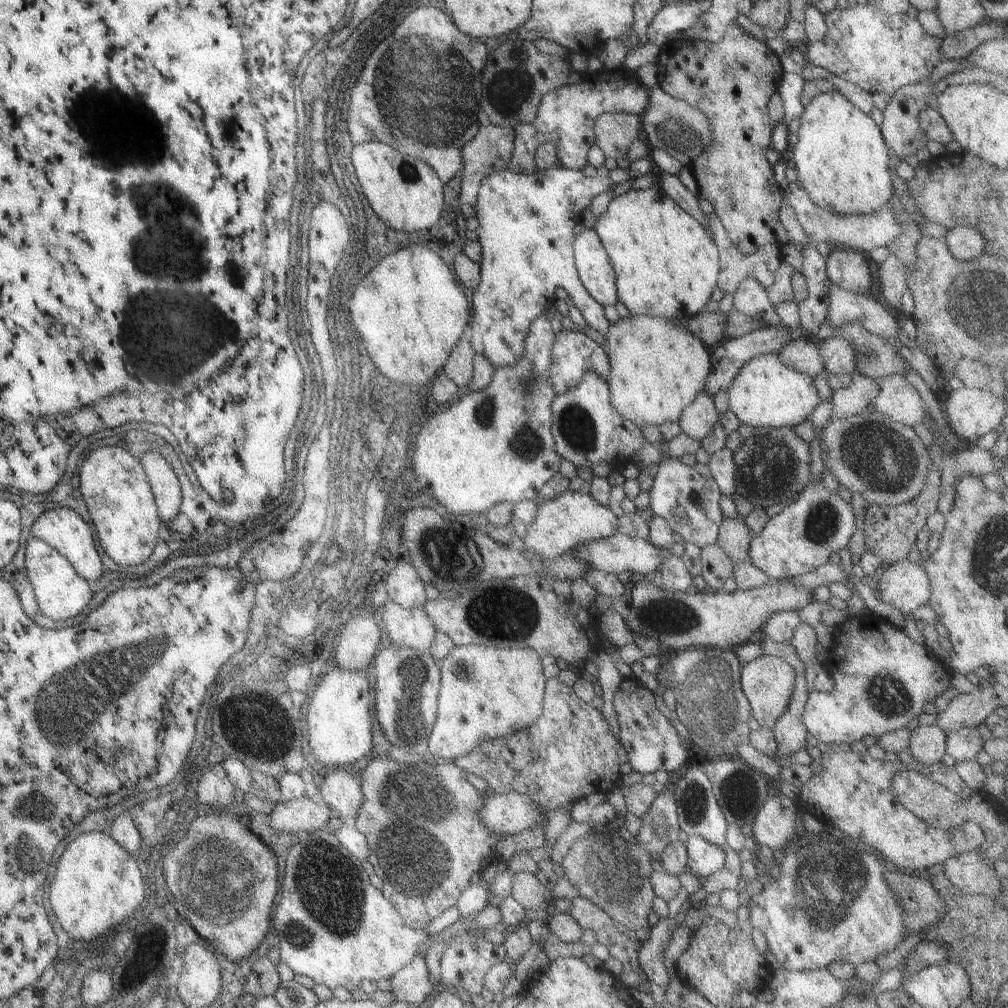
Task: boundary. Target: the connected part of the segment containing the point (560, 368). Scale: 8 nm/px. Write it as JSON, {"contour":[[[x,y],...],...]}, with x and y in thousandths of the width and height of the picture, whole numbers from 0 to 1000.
{"contour":[[[557,327],[550,331],[547,344],[547,359],[545,359],[545,379],[549,383],[551,391],[559,391],[561,387],[568,385],[580,369],[588,369],[596,377],[602,377],[604,373],[603,353],[596,342],[583,335],[580,331],[571,328]]]}

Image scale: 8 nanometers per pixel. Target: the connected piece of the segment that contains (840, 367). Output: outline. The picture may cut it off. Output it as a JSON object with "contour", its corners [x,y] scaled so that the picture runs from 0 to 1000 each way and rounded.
{"contour":[[[828,331],[811,338],[813,351],[816,355],[816,365],[821,370],[840,372],[848,368],[846,343]]]}

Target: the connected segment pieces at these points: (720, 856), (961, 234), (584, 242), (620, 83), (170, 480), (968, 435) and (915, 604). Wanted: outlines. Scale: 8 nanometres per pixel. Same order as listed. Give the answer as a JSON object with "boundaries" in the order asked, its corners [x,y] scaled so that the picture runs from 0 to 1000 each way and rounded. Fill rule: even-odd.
{"boundaries":[[[[684,828],[680,833],[680,841],[684,863],[689,869],[701,871],[717,860],[719,842],[709,839],[709,837],[703,837],[692,829]]],[[[943,225],[937,234],[938,244],[947,258],[960,259],[975,251],[975,236],[967,226]]],[[[579,227],[567,240],[567,256],[578,286],[594,304],[612,300],[610,275],[603,254],[590,229]]],[[[616,65],[606,68],[594,68],[589,73],[579,73],[572,83],[563,83],[550,87],[542,91],[535,100],[532,107],[531,117],[525,123],[513,123],[510,125],[509,145],[507,146],[507,157],[505,157],[505,171],[509,173],[525,173],[529,167],[529,153],[531,147],[539,141],[547,141],[551,145],[552,157],[563,168],[578,167],[582,162],[582,149],[589,143],[588,120],[598,112],[626,112],[636,114],[641,107],[643,90],[629,72],[624,72]]],[[[144,448],[138,454],[138,460],[146,474],[159,516],[170,516],[176,510],[180,494],[174,470],[170,468],[168,460],[154,448]]],[[[955,382],[941,390],[936,413],[947,433],[967,440],[976,431],[992,428],[997,398],[977,385]]],[[[902,555],[890,556],[880,561],[867,578],[874,597],[882,599],[898,611],[922,595],[922,575],[915,561]]]]}

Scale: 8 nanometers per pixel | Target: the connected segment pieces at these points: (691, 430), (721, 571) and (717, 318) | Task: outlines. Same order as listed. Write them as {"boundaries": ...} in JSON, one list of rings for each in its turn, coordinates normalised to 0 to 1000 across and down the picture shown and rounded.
{"boundaries":[[[[695,387],[688,395],[688,399],[682,405],[678,405],[672,420],[678,431],[694,438],[705,429],[711,417],[712,411],[706,393]]],[[[711,539],[694,544],[694,570],[702,585],[713,585],[719,574],[726,568],[726,558]]],[[[693,309],[682,315],[680,327],[694,337],[700,344],[709,343],[717,336],[717,327],[721,319],[721,311]]]]}

